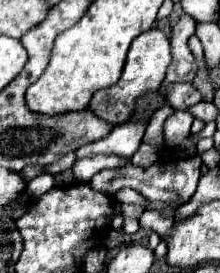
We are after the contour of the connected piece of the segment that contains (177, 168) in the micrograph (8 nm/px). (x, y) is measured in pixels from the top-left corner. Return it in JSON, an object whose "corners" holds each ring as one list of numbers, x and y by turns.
{"corners":[[199,155,193,158,171,158,171,160,159,160,149,168,137,168,133,164,127,164,123,170,115,172,115,170,101,170,91,178,91,186,93,190,105,192,109,196,115,196,117,190,121,188,133,188,137,192,141,192,147,200,159,200,159,202,177,202,177,204,185,204,193,198,195,190,197,190,197,182,201,176,201,158]]}

